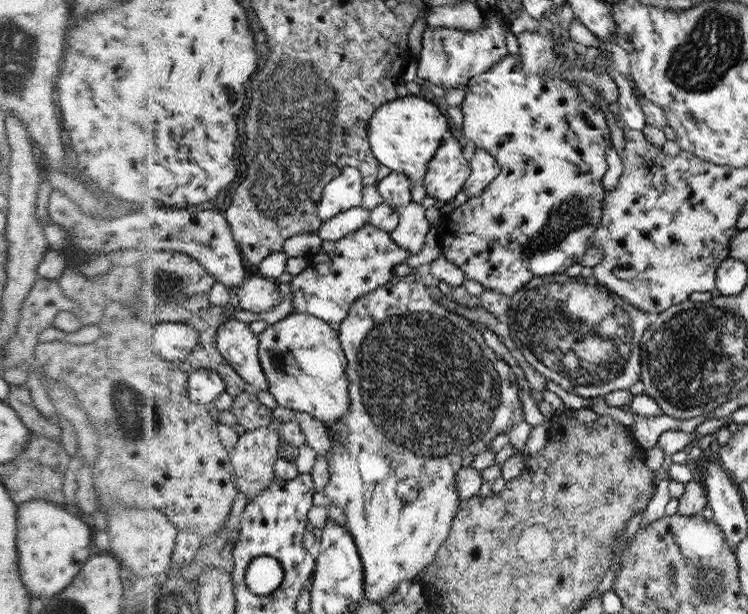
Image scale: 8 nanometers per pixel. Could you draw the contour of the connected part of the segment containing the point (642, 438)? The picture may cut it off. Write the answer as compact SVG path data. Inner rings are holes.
M707 412L690 419L679 419L668 414L658 416L640 416L634 414L635 423L631 428L632 433L636 436L636 442L646 451L656 446L660 435L669 429L682 430L686 433L695 432L696 427L702 423L708 416Z

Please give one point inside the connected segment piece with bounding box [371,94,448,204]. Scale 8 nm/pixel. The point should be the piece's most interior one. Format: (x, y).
(405, 135)

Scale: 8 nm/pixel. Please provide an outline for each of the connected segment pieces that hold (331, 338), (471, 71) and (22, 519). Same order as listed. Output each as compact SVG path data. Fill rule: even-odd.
M294 313L260 336L260 356L278 404L308 412L332 426L352 411L349 358L337 326L310 313Z
M496 6L484 14L484 23L476 31L448 27L426 26L422 35L422 53L419 58L418 77L430 85L439 86L447 92L452 89L466 89L477 75L490 71L496 63L508 56L506 30L510 21L504 23L496 13Z
M30 500L18 505L16 545L20 578L34 598L50 598L68 586L94 554L91 525L84 516L68 512L48 500Z

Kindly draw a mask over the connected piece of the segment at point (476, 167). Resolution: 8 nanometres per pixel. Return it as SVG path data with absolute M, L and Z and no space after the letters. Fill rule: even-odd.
M477 148L471 158L472 174L464 184L468 199L477 198L500 173L500 164L492 154Z

